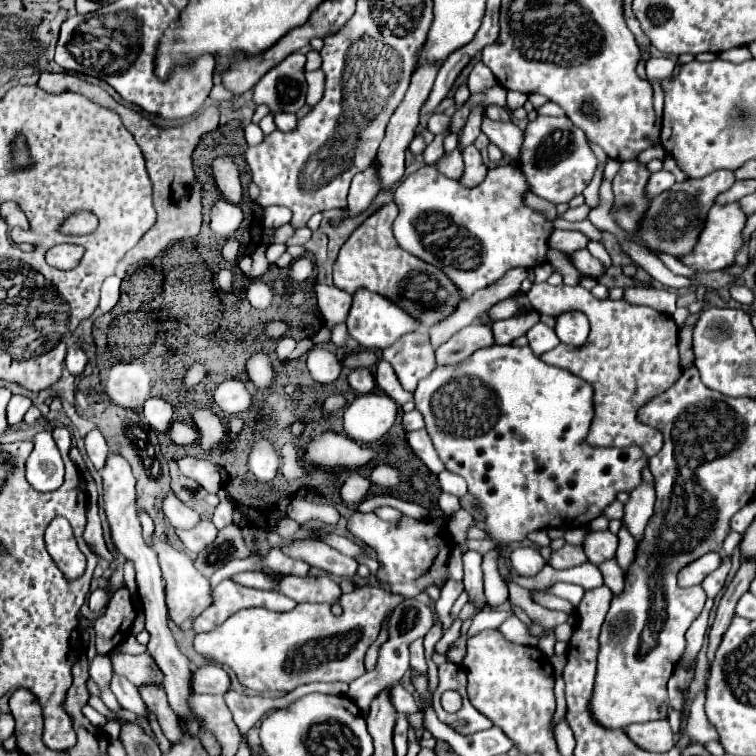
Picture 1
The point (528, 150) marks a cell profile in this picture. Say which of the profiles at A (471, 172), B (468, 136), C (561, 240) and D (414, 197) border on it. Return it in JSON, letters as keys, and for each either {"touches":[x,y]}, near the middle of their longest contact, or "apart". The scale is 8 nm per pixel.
{"A":"apart","B":"apart","C":"apart","D":{"touches":[525,176]}}

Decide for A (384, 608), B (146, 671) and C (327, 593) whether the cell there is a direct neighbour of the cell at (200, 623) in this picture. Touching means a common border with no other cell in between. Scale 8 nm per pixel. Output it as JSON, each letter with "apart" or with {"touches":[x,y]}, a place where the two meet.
{"A":{"touches":[246,608]},"B":"apart","C":{"touches":[286,595]}}

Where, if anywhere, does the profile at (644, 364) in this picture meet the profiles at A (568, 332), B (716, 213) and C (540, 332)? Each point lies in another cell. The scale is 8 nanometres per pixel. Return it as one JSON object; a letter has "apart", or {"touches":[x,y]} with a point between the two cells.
{"A":{"touches":[588,327]},"B":"apart","C":{"touches":[550,350]}}

